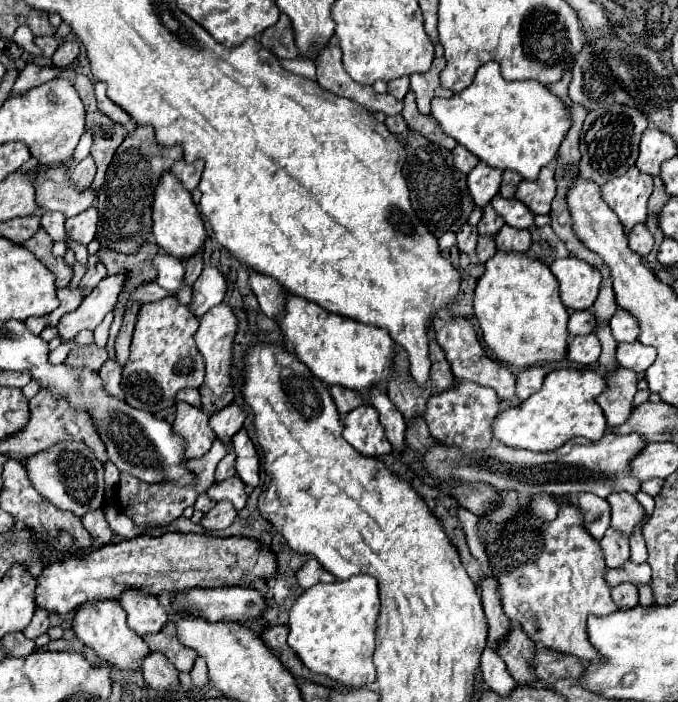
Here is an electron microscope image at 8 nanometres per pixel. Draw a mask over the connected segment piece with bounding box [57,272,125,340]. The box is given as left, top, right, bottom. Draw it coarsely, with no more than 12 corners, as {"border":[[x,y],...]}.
{"border":[[125,272],[107,276],[61,318],[59,336],[95,330],[117,304]]}

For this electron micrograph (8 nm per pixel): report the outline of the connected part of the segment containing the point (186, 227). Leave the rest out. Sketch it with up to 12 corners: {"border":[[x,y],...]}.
{"border":[[171,170],[155,186],[153,236],[189,258],[207,236],[191,192]]}

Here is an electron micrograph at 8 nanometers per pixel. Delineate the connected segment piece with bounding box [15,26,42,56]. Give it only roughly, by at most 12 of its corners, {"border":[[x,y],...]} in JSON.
{"border":[[27,26],[15,30],[17,42],[23,50],[42,55],[41,48],[33,44],[33,34]]}

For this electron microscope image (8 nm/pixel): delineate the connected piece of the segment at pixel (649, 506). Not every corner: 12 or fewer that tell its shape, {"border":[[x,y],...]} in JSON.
{"border":[[645,492],[635,494],[639,504],[645,510],[643,522],[653,514],[653,498]]}

